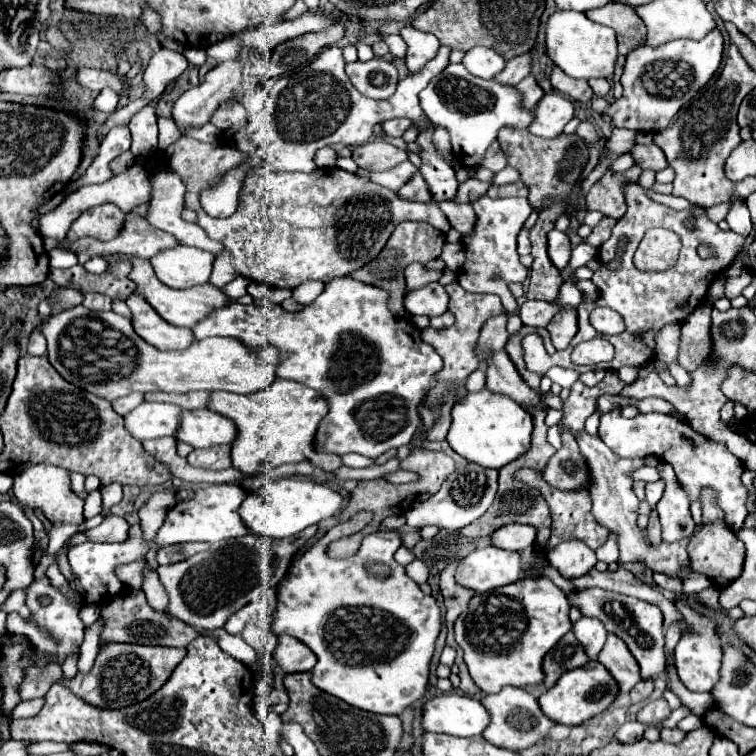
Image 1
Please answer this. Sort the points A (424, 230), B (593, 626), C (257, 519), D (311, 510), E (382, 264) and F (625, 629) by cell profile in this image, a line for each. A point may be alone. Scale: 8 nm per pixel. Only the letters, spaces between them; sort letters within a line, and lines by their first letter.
A E
B
C D
F

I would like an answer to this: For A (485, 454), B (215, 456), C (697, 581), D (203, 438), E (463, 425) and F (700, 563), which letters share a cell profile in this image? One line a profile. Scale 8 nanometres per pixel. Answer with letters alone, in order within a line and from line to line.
A E
B
C
D
F

